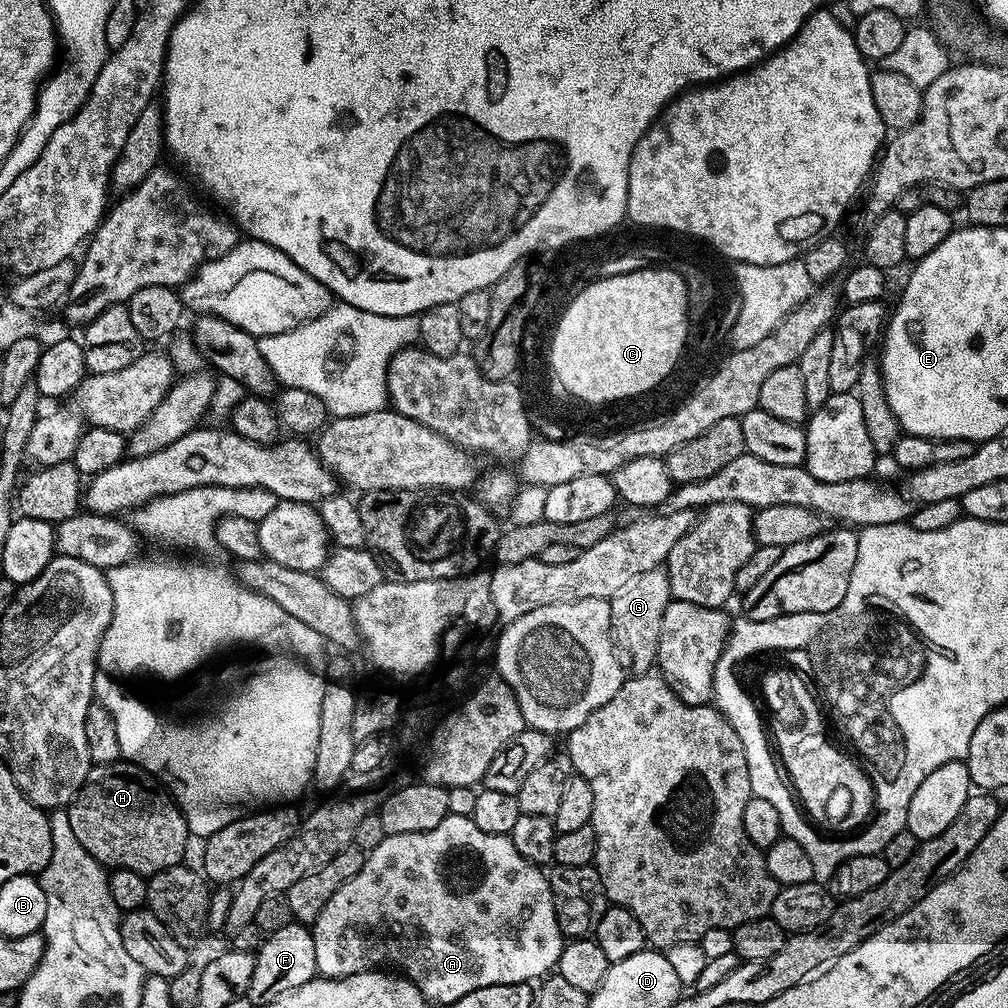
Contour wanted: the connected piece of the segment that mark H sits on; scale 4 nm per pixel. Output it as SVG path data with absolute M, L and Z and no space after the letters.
M117 762L95 765L89 770L86 782L76 799L67 805L66 811L76 843L84 847L85 852L89 852L93 860L105 869L125 868L147 878L156 872L173 868L185 859L184 847L190 841L190 833L179 804L168 795L164 785L155 776L143 772L136 764Z

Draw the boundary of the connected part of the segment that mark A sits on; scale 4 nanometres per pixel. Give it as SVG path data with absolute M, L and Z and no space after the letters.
M451 814L442 822L438 822L434 830L426 830L422 834L385 836L375 850L365 855L362 870L358 870L358 874L354 874L354 878L350 878L350 882L346 882L342 890L338 890L338 894L334 894L330 902L326 902L326 906L322 906L322 914L318 914L315 924L311 925L311 930L314 938L316 970L320 976L329 976L330 979L337 980L343 976L369 970L395 970L403 974L411 984L418 986L423 996L437 1005L444 1004L444 1006L458 1002L458 998L470 994L470 990L482 990L482 986L539 981L559 965L560 955L566 943L566 937L558 926L554 898L545 869L532 864L529 860L524 860L508 836L486 834L486 830L478 830L471 816Z

